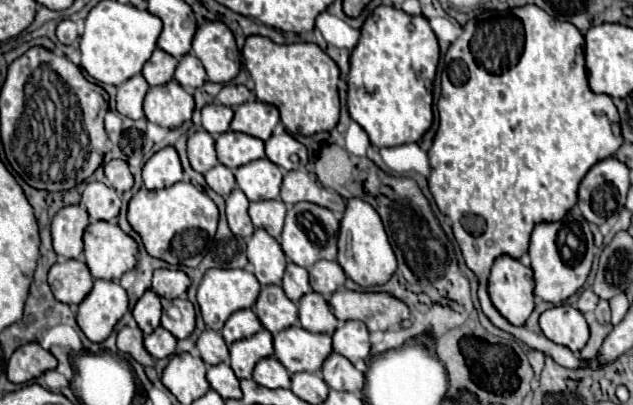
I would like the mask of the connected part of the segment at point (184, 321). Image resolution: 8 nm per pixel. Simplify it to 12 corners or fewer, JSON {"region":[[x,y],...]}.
{"region":[[187,299],[171,303],[181,317],[171,319],[165,311],[161,325],[177,339],[185,339],[195,329],[195,309]]}

